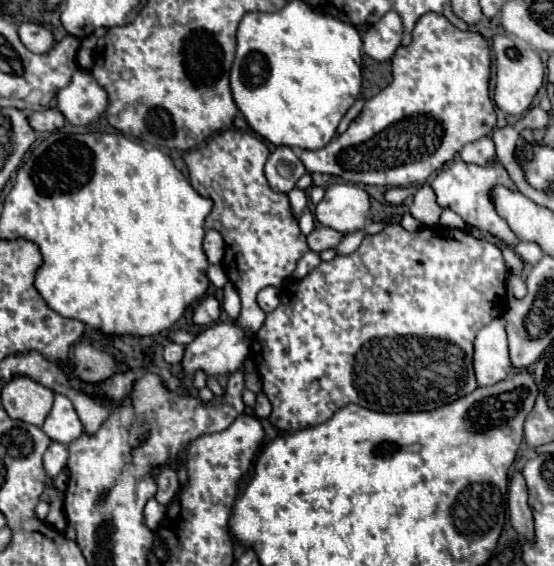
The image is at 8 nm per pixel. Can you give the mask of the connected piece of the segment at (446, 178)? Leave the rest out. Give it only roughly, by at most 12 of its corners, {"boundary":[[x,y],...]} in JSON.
{"boundary":[[495,156],[451,162],[431,182],[441,208],[467,226],[519,244],[497,214],[495,186],[517,192]]}

